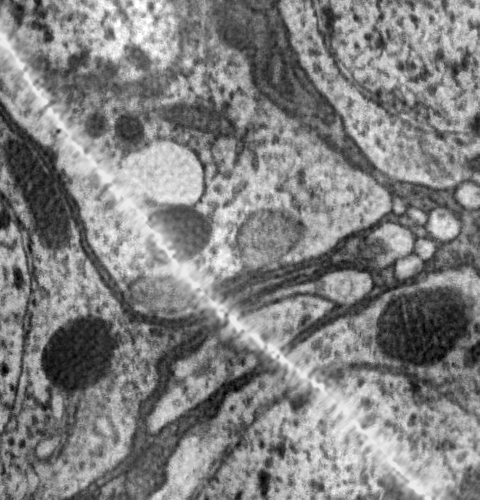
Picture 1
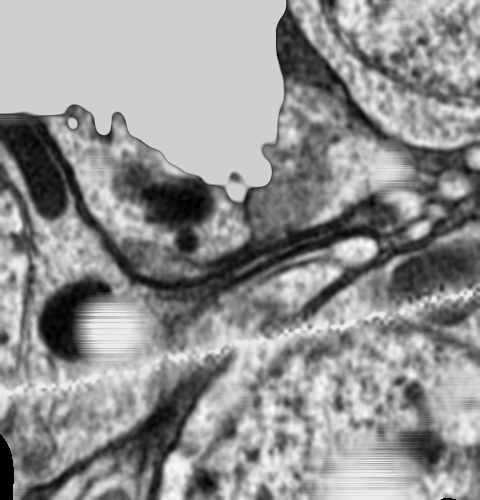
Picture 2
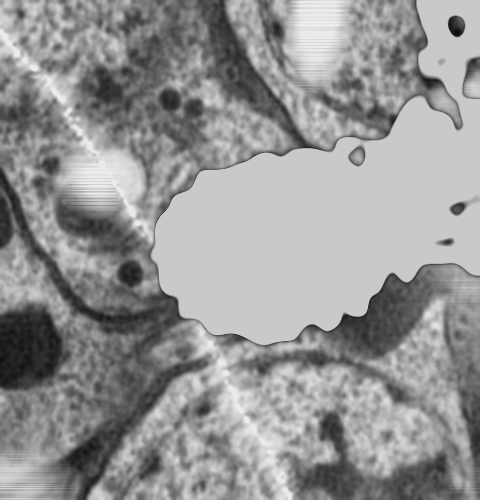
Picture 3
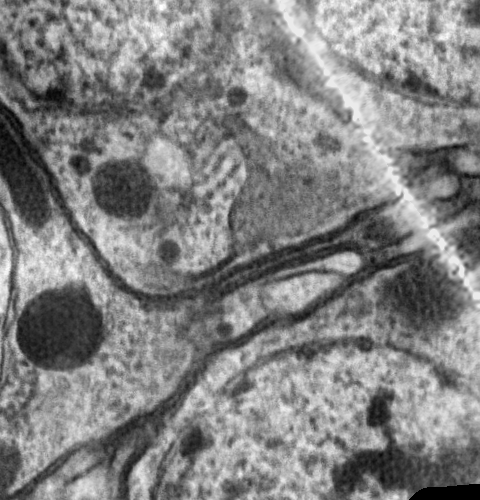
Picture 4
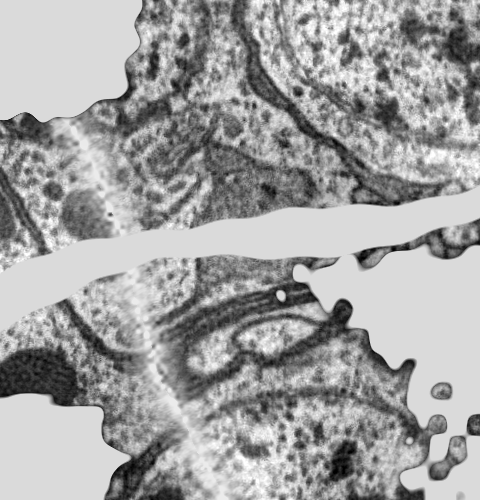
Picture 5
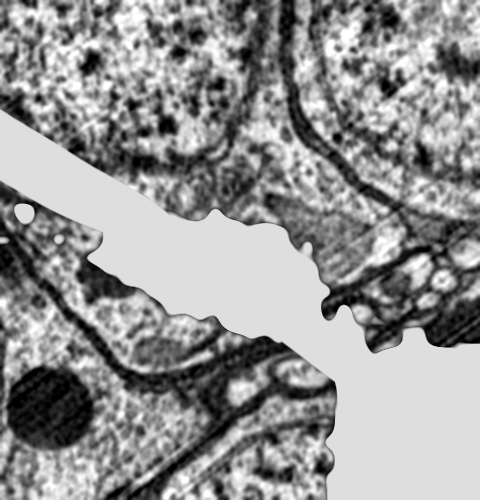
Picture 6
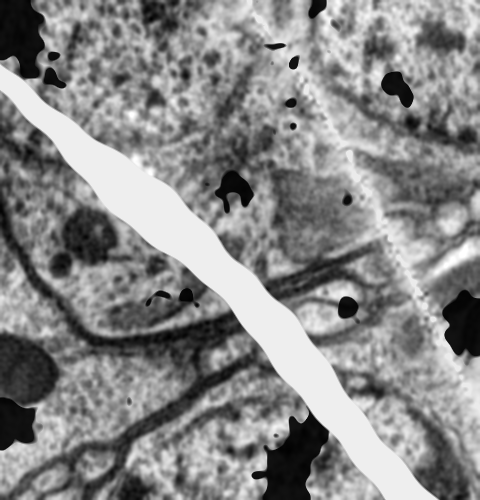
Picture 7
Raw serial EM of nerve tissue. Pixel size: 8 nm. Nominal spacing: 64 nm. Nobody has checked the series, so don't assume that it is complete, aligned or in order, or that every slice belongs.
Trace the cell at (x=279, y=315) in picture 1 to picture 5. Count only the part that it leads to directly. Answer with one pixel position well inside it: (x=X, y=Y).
(x=267, y=339)

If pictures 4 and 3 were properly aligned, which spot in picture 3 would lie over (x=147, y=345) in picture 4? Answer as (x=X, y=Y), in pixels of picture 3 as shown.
(x=108, y=366)

